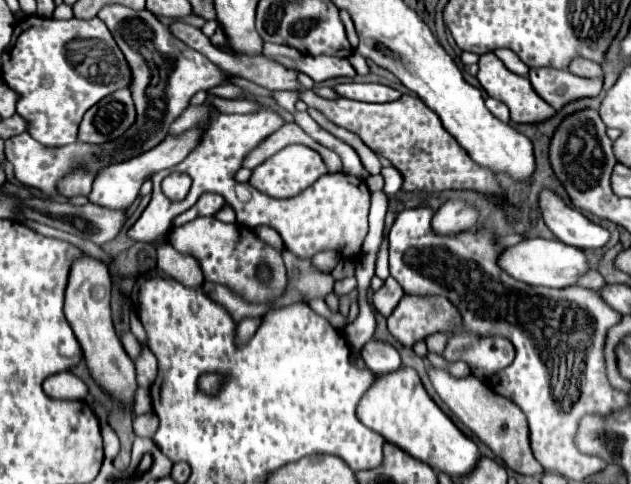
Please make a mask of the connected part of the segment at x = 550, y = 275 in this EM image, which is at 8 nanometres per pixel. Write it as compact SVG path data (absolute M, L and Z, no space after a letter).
M526 238L520 244L506 248L506 252L502 252L502 260L498 262L516 280L530 286L546 286L546 288L576 286L578 280L590 270L588 258L582 250L566 246L560 240L544 240L544 238Z

